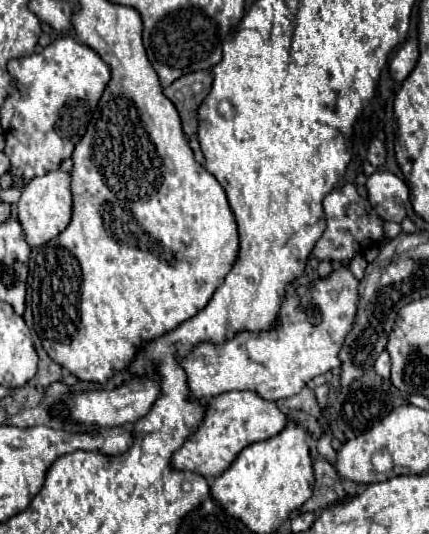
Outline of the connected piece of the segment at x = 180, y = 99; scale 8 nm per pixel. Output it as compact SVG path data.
M193 71L179 77L175 83L163 89L163 93L173 101L181 115L183 133L187 137L197 131L197 107L207 97L211 89L211 73L209 71Z

